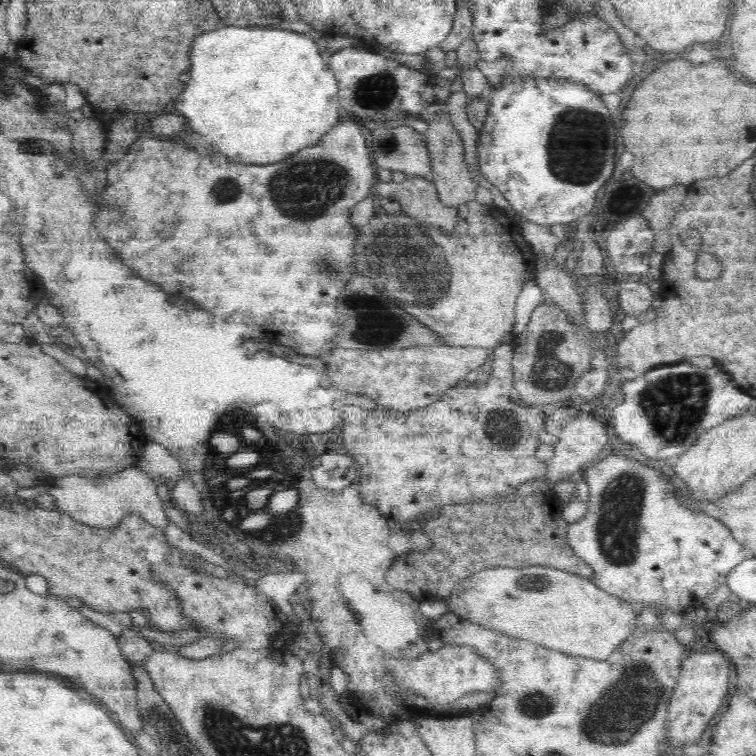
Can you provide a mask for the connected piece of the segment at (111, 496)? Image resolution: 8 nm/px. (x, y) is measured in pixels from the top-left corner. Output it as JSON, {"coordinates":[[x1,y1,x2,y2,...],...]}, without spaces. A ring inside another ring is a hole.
{"coordinates":[[137,465,126,466,120,472,98,480,66,476,54,481,51,487,45,489,54,497,56,508,68,513,82,524,98,528,116,528,124,520,124,516,135,512,135,514,141,514,142,520,160,530,165,531,168,526,168,517,164,513,162,500,156,493,159,483,152,477,148,477]]}

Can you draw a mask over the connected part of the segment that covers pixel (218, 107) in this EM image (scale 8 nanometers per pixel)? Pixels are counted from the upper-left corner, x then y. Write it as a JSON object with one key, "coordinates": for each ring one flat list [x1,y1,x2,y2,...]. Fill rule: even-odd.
{"coordinates":[[226,26,216,32,205,32,193,40,189,55,190,80,182,87,181,94,174,100,175,114,182,115,192,129,202,136,211,139,212,148,228,156,228,160,240,164,272,164,282,160,288,154,294,154,306,146,314,146,320,142,335,124,338,124,341,117,338,109,341,107,337,100,339,86,334,74,329,70,327,56,322,56,322,52,312,42,310,38,302,34,294,34,288,30,274,30,274,28,238,28,238,26]]}

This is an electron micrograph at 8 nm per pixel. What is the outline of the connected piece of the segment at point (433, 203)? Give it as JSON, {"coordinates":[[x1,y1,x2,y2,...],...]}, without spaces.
{"coordinates":[[408,176,403,182,378,181,370,190,372,197,387,197,398,201,402,214,417,222,438,226,442,232,450,233,456,224,456,206,444,206,431,177]]}

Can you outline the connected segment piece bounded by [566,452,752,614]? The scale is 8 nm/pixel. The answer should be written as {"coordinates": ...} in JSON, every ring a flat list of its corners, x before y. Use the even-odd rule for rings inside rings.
{"coordinates":[[609,452,608,456,601,461,594,461,589,469,586,471,585,482,589,487,589,499,585,502,587,504,587,511,585,515,576,522,569,523,568,532,566,534,567,543,572,548,572,551,580,557,582,561,588,563,588,566,593,570,592,576,589,579,599,588,604,589,605,592,612,595,621,597,621,599,629,604,636,604,636,602,642,602,644,608,648,610,664,613,674,612,674,614,685,614,688,612,688,608,692,609,696,606,701,606,704,602,704,598,708,597,708,594,722,588,724,584,727,584,728,574,738,564,741,564,752,556,750,550,746,550,743,544,740,544,730,529,724,526,716,518,708,516,701,511,691,511,687,509,678,501,677,493,674,494,674,485,669,484,669,480,665,478,659,470,652,467,640,464,638,461,631,458,631,456,622,456,617,452]]}

